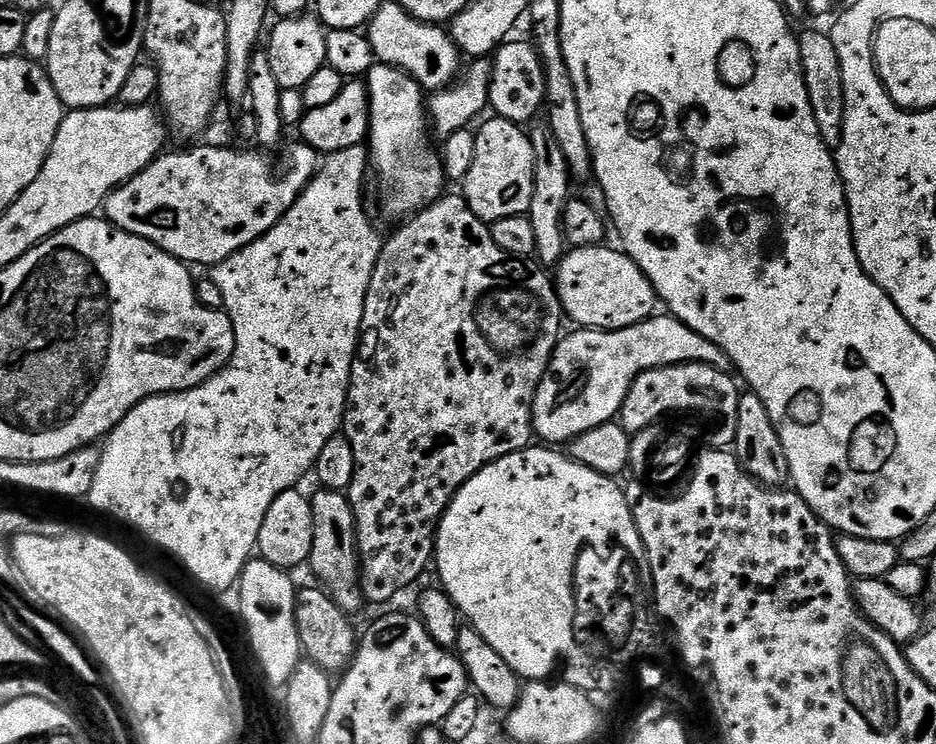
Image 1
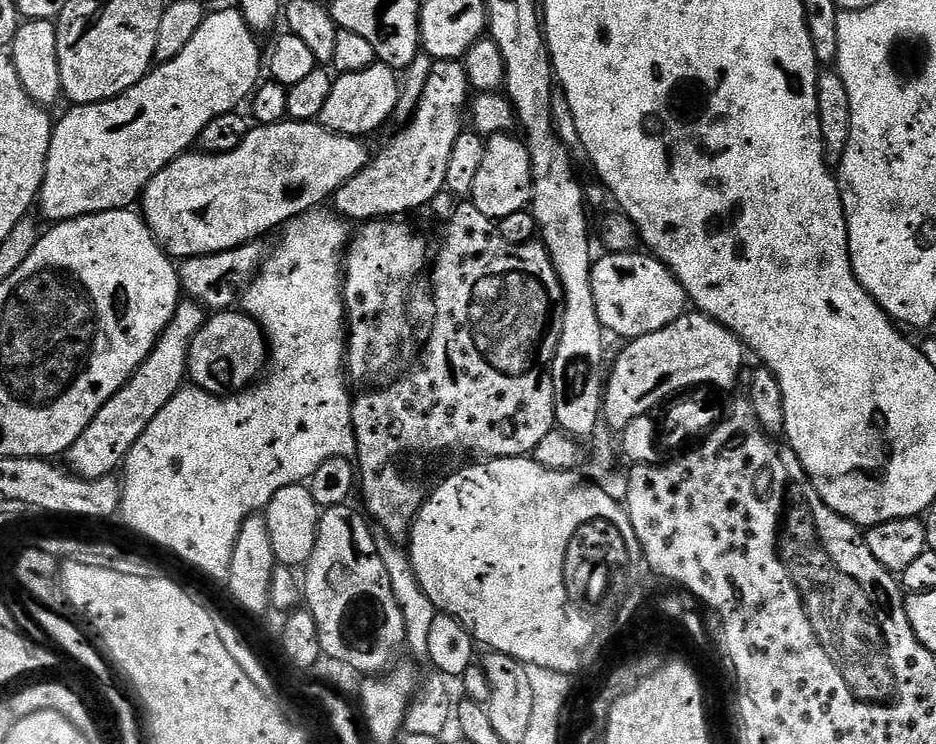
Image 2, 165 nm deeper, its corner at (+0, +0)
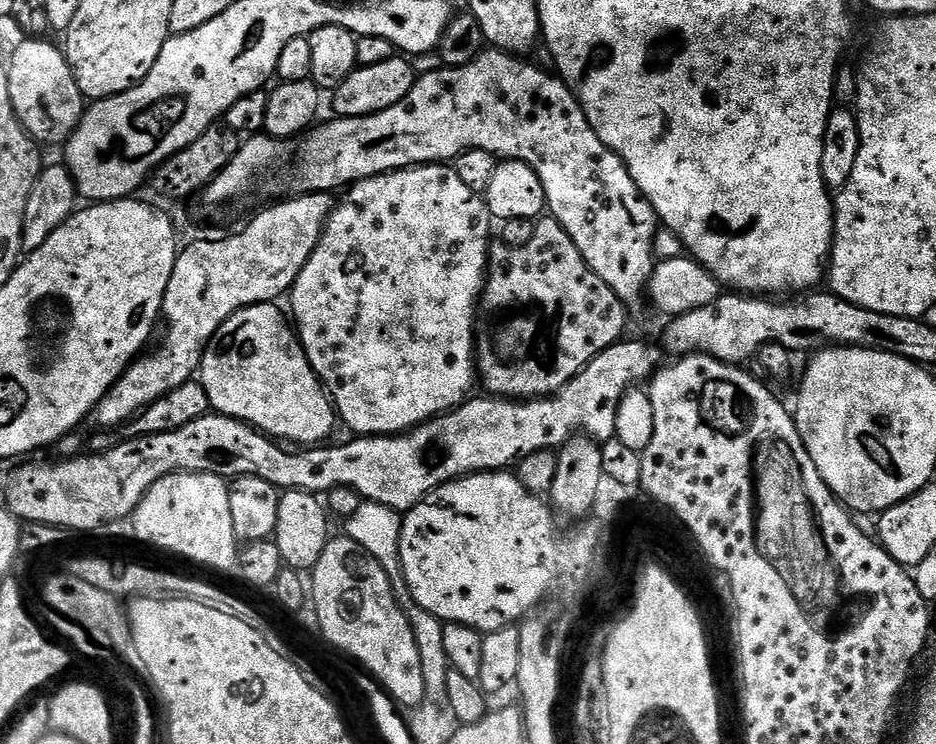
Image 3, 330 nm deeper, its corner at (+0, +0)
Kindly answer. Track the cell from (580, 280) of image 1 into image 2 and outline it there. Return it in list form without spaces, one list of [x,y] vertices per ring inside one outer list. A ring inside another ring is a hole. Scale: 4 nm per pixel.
[[[643,251],[614,252],[604,254],[593,263],[592,289],[594,290],[594,306],[598,306],[598,322],[602,322],[605,333],[621,336],[621,341],[637,340],[646,334],[654,334],[654,330],[662,330],[689,311],[690,301],[686,290],[674,278],[667,266],[651,254]]]

